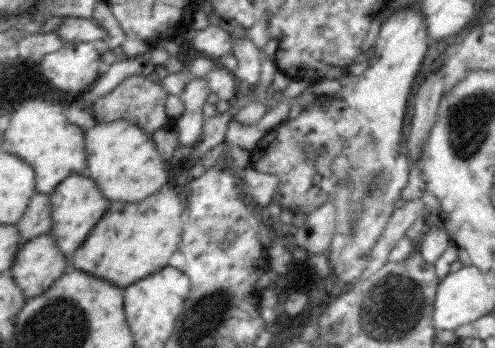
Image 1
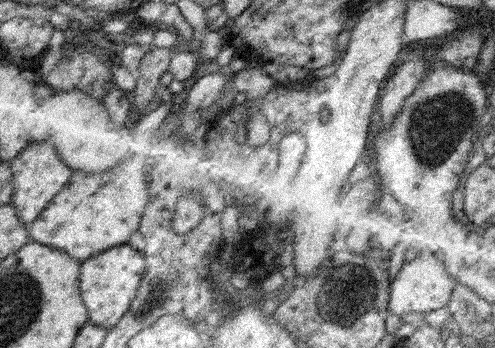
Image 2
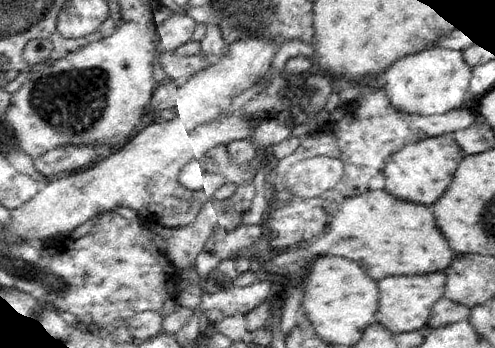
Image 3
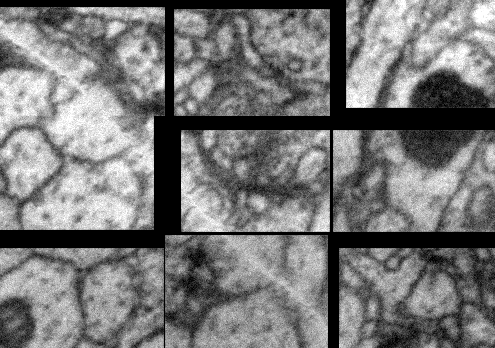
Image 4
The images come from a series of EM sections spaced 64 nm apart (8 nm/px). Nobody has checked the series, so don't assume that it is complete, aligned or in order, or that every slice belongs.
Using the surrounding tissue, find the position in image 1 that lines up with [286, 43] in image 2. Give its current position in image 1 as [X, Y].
[314, 45]

